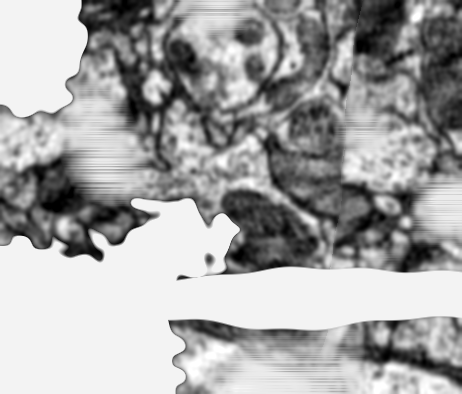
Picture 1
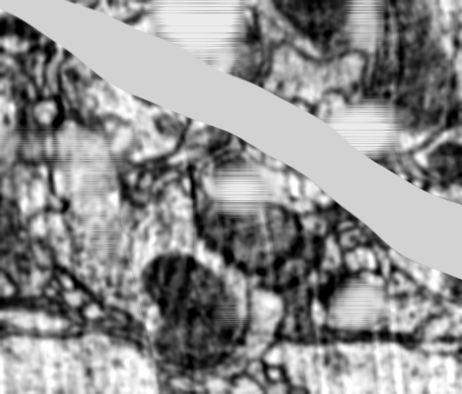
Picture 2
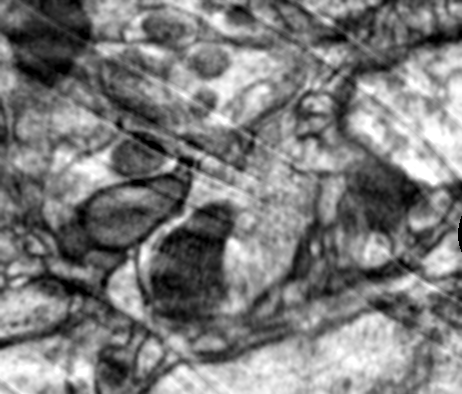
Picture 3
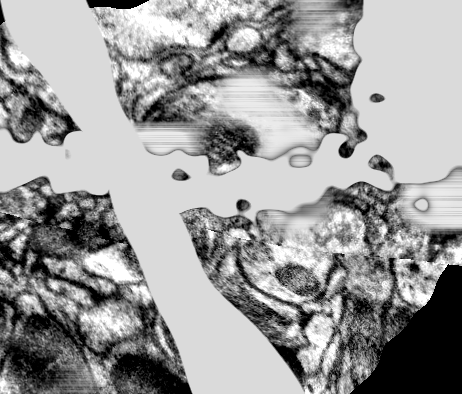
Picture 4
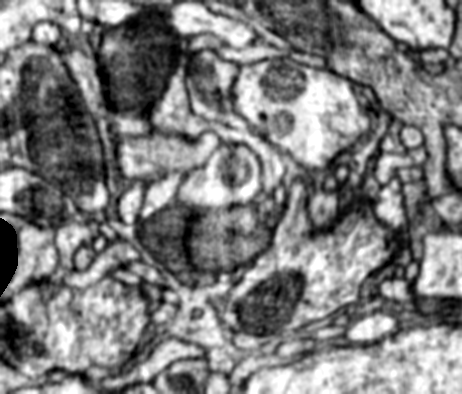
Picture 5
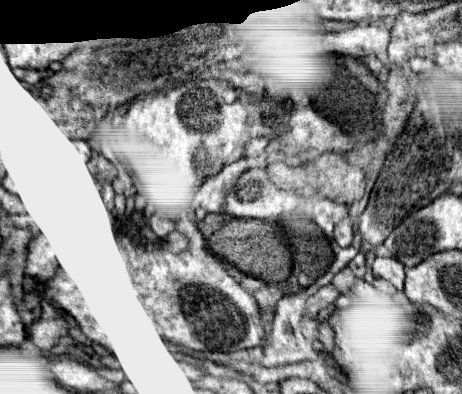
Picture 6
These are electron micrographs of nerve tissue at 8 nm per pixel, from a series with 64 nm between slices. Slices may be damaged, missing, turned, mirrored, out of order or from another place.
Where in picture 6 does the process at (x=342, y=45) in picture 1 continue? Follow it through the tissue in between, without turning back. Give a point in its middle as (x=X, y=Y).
(x=328, y=177)

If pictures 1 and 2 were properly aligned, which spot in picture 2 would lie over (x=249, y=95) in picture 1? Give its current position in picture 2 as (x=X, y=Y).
(x=162, y=145)

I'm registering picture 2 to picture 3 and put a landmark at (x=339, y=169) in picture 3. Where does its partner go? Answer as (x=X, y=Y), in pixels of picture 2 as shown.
(x=23, y=209)

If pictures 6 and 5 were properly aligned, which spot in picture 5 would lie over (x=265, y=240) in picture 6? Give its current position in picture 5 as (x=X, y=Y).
(x=216, y=233)

